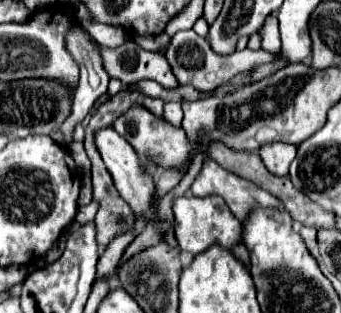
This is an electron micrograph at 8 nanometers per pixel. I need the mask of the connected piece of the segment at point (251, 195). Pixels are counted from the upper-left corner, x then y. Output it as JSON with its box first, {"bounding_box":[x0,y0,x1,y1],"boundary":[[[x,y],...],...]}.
{"bounding_box":[190,161,282,221],"boundary":[[[206,161],[202,165],[202,171],[194,179],[190,191],[196,197],[206,197],[212,193],[220,195],[238,221],[244,221],[246,215],[254,207],[260,207],[260,205],[282,209],[282,203],[278,203],[278,199],[274,199],[274,195],[268,195],[256,183],[226,171],[224,167],[220,167],[214,161]]]}

